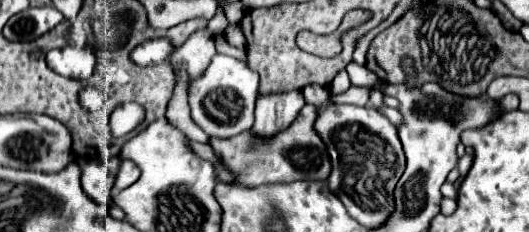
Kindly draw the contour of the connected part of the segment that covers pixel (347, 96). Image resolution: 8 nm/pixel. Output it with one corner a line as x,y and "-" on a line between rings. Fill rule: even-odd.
352,86
352,88
348,88
342,94
330,96
332,104
358,104
358,106
366,106
368,100
370,100
370,88
358,88
358,86

